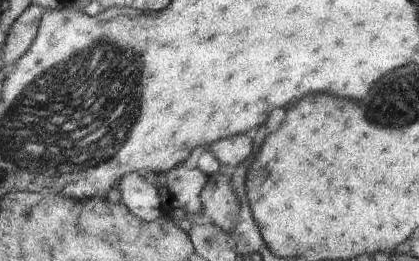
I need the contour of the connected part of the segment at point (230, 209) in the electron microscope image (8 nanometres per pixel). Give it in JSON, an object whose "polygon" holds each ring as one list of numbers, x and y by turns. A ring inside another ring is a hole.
{"polygon":[[213,173,201,194,203,215,209,217,210,223,217,224,223,232,231,232,239,220,239,202,231,192,229,177,229,174]]}

